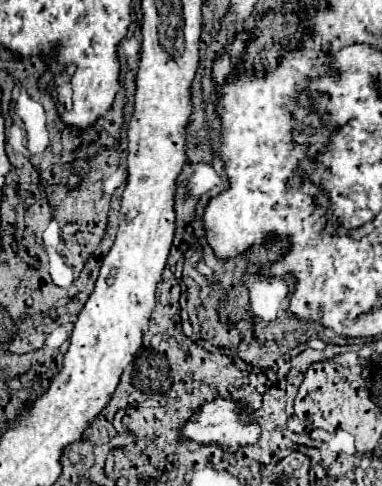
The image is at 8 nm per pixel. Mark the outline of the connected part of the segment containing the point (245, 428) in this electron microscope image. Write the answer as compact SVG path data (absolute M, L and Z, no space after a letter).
M217 398L213 402L207 402L203 404L195 414L193 418L185 424L185 428L181 430L183 432L183 438L189 438L197 444L211 444L211 442L217 442L217 444L225 444L229 448L229 452L237 450L239 446L243 444L253 444L257 438L259 438L259 426L255 420L249 418L247 412L239 412L239 404L231 402L231 400L223 400L223 398Z

